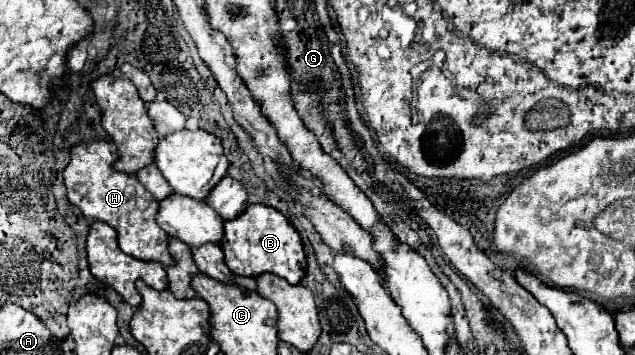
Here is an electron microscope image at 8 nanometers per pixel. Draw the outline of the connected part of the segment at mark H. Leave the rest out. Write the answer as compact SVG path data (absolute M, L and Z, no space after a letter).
M90 140L80 142L70 148L70 164L64 168L62 178L68 190L68 200L80 212L92 220L102 220L110 224L118 232L118 246L122 252L146 260L146 262L160 262L164 266L172 264L172 256L168 254L166 240L168 236L154 224L154 212L158 210L156 200L150 198L150 206L146 210L140 210L136 206L136 200L146 196L144 186L138 182L138 178L132 174L116 172L112 168L112 162L118 158L118 150L110 140Z

